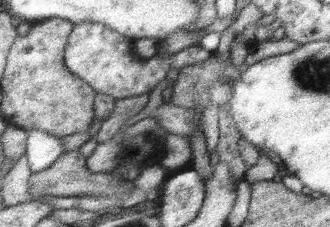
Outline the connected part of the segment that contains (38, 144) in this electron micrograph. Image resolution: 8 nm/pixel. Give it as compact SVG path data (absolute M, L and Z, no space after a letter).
M31 129L29 131L29 149L27 149L27 157L31 161L31 171L41 173L45 169L51 169L51 165L55 165L55 161L59 161L59 157L65 155L65 145L61 141L61 137L49 133L49 131L41 131L41 129Z

